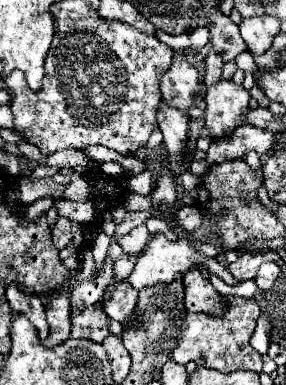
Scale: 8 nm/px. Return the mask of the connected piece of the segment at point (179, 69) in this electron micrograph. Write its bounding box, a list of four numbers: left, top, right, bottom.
[160,51,204,111]

